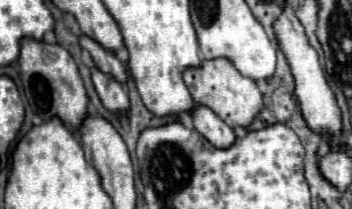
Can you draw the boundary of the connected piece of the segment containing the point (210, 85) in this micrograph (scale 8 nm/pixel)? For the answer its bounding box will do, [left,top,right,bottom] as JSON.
[184,58,264,128]

